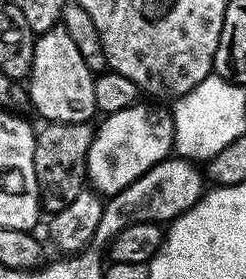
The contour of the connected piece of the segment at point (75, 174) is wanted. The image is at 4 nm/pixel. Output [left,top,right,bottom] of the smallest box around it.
[34,122,96,214]

